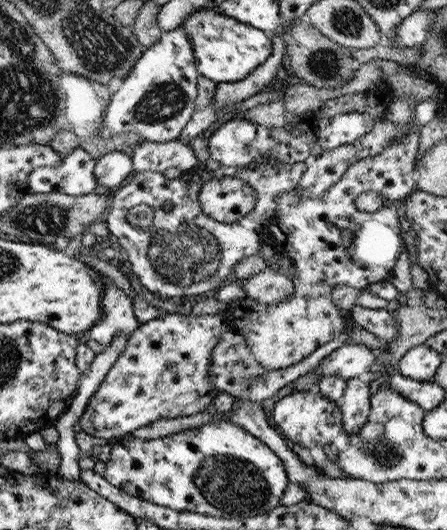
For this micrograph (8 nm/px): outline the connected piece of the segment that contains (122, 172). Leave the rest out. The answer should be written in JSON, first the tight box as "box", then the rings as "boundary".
{"box":[94,151,133,192],"boundary":[[[114,151],[95,162],[94,176],[97,186],[106,186],[113,192],[130,178],[133,170],[132,157],[122,151]]]}

